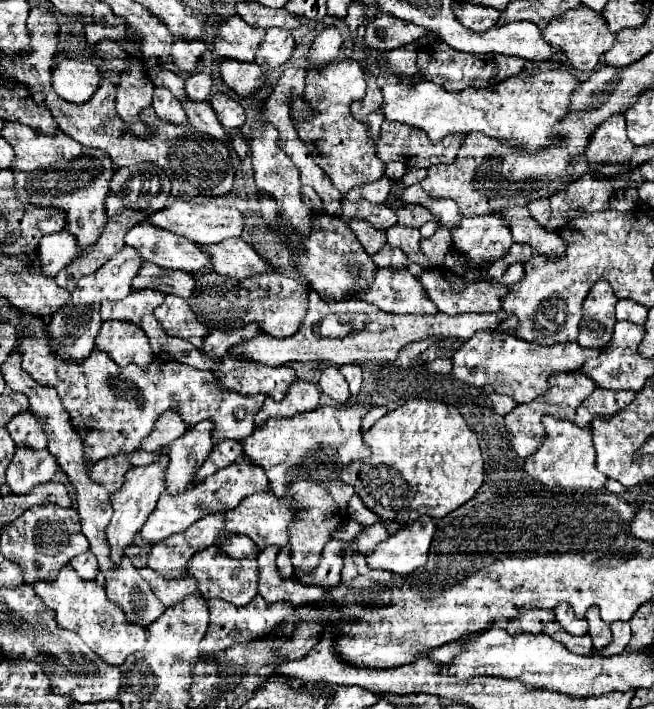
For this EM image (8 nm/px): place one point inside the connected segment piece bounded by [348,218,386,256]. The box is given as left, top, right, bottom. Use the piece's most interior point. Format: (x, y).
(372, 239)

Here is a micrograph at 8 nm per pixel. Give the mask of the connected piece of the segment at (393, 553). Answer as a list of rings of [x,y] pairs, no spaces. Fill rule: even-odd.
[[[422,516],[418,522],[402,526],[386,542],[380,542],[366,558],[370,568],[390,570],[402,576],[422,568],[428,558],[428,548],[434,536],[434,518]]]

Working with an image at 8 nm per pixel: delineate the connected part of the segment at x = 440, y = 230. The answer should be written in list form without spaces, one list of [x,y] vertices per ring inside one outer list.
[[[436,222],[436,234],[432,238],[424,238],[424,254],[434,264],[442,264],[444,254],[450,250],[450,230],[444,224]]]

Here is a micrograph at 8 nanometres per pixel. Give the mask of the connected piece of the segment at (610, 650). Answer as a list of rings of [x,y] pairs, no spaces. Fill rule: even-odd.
[[[618,620],[618,622],[614,622],[610,628],[612,628],[612,642],[610,642],[602,652],[598,652],[598,654],[604,654],[604,656],[618,654],[618,652],[622,652],[622,650],[628,646],[628,642],[630,642],[632,632],[630,632],[630,624],[628,624],[628,622]]]

